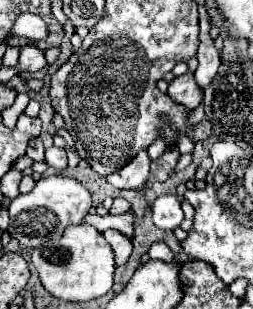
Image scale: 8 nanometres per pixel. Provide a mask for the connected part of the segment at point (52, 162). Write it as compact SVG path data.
M51 146L47 152L45 152L45 162L49 166L55 166L57 170L63 170L67 168L67 154L63 148L57 148L57 146Z

